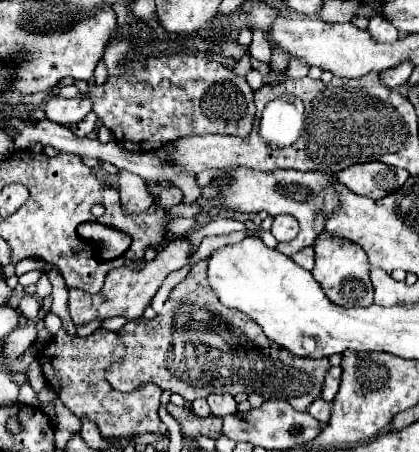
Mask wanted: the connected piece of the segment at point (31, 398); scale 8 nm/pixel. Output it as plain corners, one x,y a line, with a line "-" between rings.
26,381
22,386
20,386
19,397
17,402
19,404
24,404
28,406
36,406
37,405
37,394
34,392
30,383

